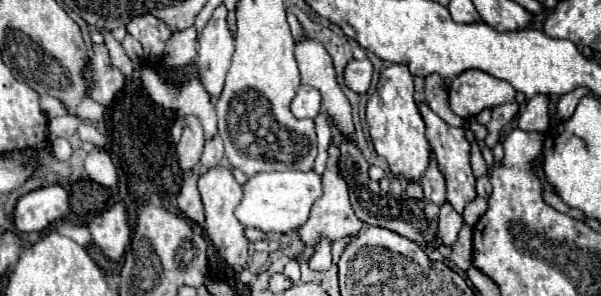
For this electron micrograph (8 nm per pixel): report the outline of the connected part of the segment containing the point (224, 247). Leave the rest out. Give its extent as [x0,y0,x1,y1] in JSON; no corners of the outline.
[199,167,249,273]

